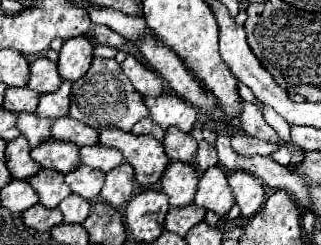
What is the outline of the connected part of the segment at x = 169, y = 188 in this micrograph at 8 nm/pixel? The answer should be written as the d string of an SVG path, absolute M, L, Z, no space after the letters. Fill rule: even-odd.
M171 162L159 180L161 192L169 196L171 206L187 206L193 202L199 174L187 162Z

